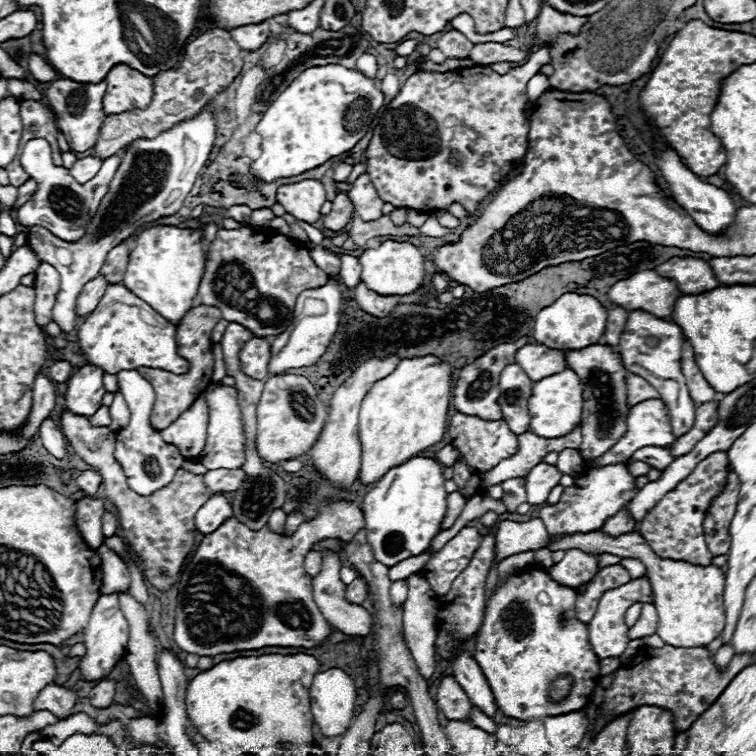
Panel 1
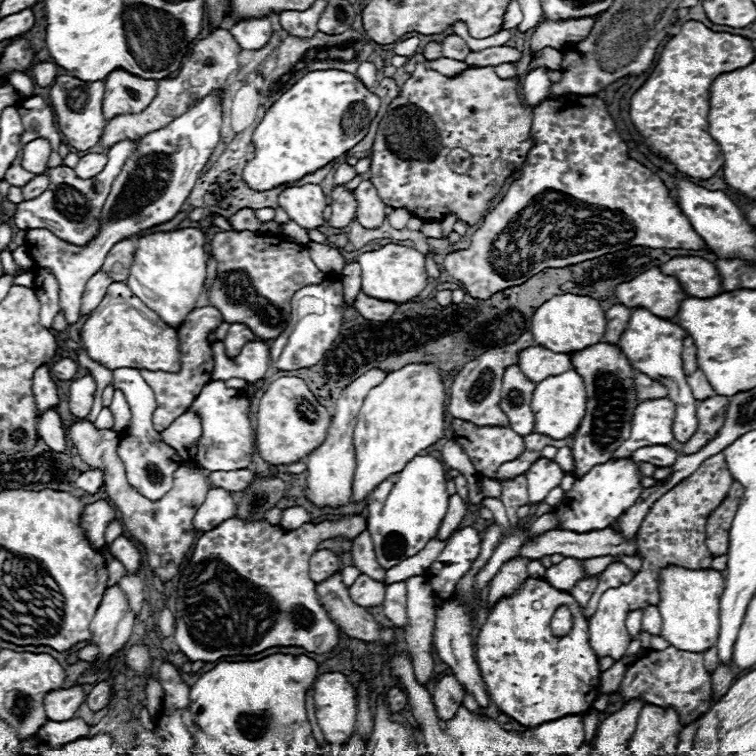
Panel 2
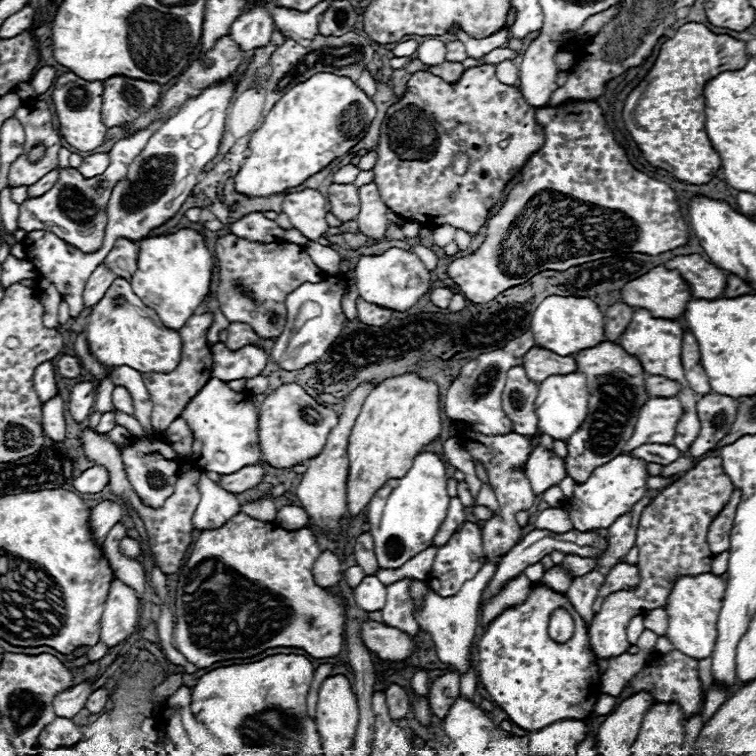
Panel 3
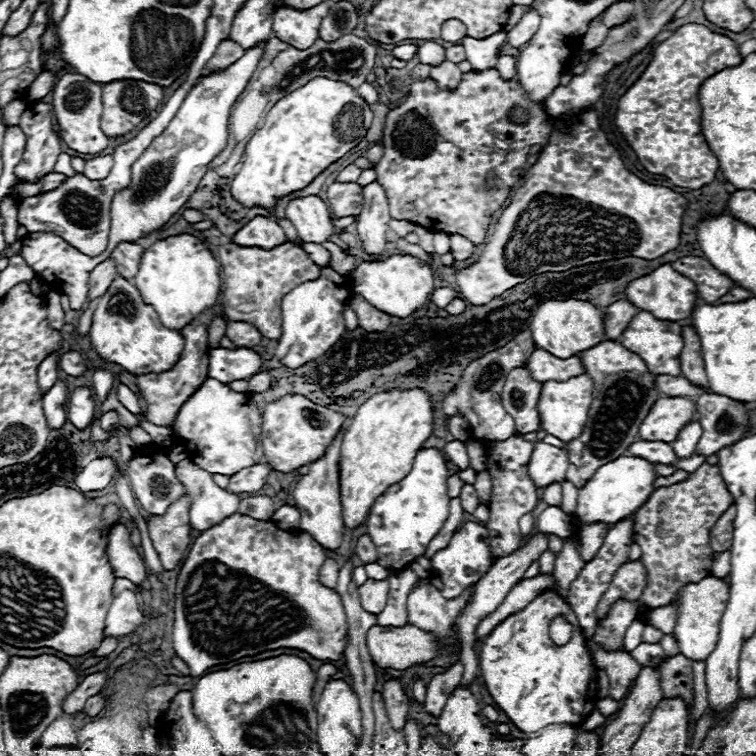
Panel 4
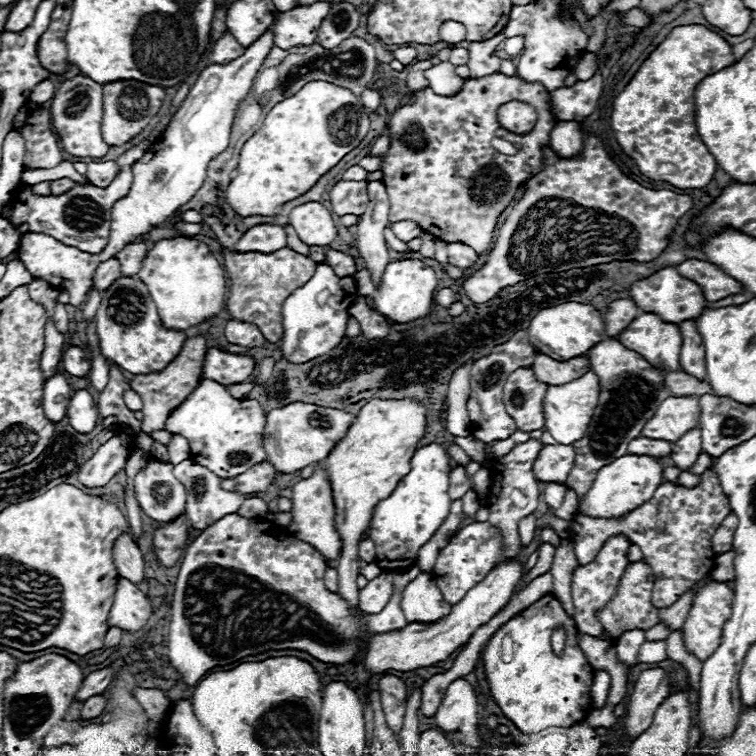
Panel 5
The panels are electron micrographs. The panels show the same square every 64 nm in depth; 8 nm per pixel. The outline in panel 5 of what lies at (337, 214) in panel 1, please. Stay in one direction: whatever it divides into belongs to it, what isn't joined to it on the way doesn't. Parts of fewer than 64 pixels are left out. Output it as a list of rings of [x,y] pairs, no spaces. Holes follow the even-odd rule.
[[[338,182],[330,188],[332,212],[338,216],[356,214],[360,216],[366,210],[366,182]]]

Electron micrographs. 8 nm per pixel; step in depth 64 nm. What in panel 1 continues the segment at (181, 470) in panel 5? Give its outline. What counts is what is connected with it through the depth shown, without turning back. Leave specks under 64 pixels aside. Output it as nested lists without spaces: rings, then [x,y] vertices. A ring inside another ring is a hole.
[[[212,494],[210,500],[196,512],[194,524],[202,534],[210,534],[220,528],[228,518],[232,518],[232,506],[224,494]]]

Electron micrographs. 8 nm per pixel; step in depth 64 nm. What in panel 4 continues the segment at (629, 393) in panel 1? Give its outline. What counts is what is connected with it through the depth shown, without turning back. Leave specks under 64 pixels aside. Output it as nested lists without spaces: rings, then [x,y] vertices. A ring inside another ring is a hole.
[[[660,374],[656,376],[656,388],[664,394],[664,396],[700,396],[706,390],[696,388],[690,384],[690,380],[686,380],[684,376],[666,376]]]

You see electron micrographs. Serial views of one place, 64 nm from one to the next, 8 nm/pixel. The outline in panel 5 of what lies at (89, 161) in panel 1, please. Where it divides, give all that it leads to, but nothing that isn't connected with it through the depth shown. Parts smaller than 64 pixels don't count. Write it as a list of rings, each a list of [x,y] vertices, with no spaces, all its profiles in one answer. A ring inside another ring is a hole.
[[[108,160],[108,162],[90,162],[86,178],[92,184],[104,188],[104,186],[108,186],[116,178],[116,172],[118,172],[118,164],[114,160]]]

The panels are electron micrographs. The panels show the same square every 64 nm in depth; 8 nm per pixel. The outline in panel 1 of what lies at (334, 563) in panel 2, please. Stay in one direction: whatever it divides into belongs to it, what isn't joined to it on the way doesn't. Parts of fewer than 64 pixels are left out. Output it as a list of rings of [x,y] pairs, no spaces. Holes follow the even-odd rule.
[[[310,550],[310,552],[306,554],[306,560],[304,560],[304,564],[306,564],[306,574],[314,578],[314,576],[320,572],[320,562],[322,562],[322,556],[320,556],[320,552],[314,552],[314,550]]]

